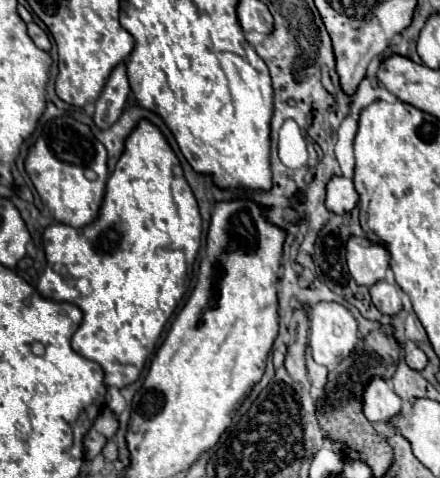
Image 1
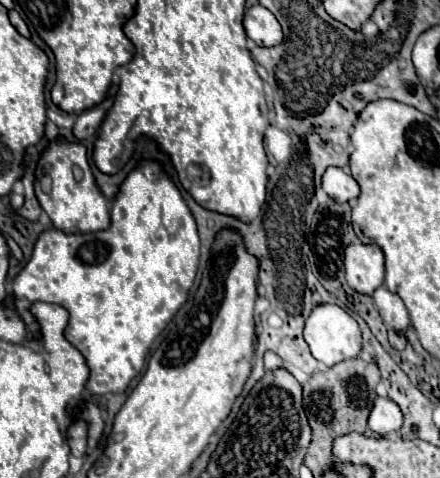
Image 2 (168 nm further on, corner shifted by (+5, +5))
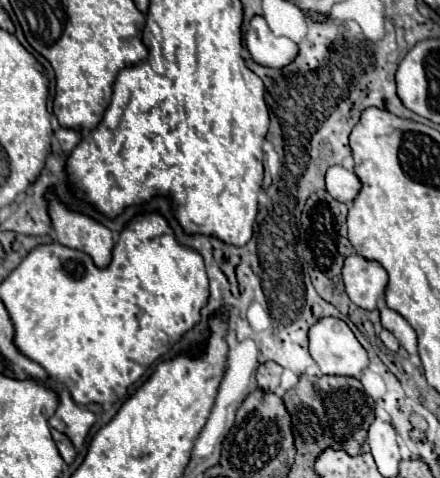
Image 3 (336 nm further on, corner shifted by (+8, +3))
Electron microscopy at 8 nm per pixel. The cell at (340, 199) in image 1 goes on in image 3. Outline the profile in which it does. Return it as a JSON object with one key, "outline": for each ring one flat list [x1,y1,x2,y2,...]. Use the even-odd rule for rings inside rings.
{"outline":[[332,166,326,172,326,190,338,202,352,204,352,200,360,192,360,188,362,188,362,182,352,170,346,170,342,166]]}

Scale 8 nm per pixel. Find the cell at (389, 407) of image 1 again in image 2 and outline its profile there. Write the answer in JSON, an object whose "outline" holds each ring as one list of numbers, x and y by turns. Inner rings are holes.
{"outline":[[377,396,373,410,369,414,369,428,379,436,387,436,391,432,397,432,401,424,403,424,401,408,391,398]]}

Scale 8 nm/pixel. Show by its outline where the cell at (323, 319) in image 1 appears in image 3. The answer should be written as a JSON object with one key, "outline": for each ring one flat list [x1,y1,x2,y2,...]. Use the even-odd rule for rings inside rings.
{"outline":[[322,318,310,328,310,354,312,354,314,362,320,366,320,372,330,374,330,376,360,378,362,370,368,368,366,350,356,340,356,336,348,328,348,324,338,318]]}

